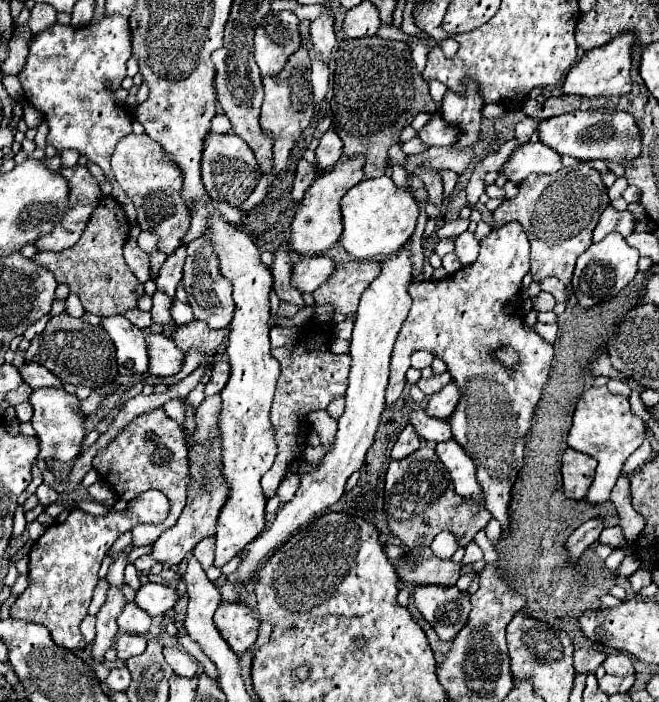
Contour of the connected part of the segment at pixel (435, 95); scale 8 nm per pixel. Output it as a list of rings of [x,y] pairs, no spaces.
[[[437,80],[428,81],[428,85],[432,99],[435,101],[435,103],[441,106],[441,101],[447,92],[447,87]]]

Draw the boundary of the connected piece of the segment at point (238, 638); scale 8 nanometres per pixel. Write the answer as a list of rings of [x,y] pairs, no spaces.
[[[221,601],[213,621],[215,621],[221,637],[227,641],[227,645],[239,655],[243,655],[247,649],[251,649],[251,645],[257,639],[259,619],[241,601],[237,601],[237,603]]]

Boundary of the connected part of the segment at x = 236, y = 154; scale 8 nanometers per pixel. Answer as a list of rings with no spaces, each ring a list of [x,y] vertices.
[[[209,133],[203,149],[201,175],[203,175],[203,185],[213,201],[225,201],[233,207],[239,207],[257,187],[261,179],[261,169],[255,161],[251,147],[241,137],[237,137],[235,133],[227,133],[227,135]]]

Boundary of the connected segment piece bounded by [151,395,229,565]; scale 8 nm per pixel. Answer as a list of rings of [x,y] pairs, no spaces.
[[[219,395],[207,397],[199,407],[197,407],[197,429],[195,429],[195,443],[193,447],[189,447],[189,463],[191,463],[191,483],[189,483],[189,495],[187,495],[187,505],[181,513],[181,517],[177,519],[177,523],[161,533],[161,537],[153,543],[151,549],[151,557],[155,561],[167,563],[167,565],[175,565],[181,563],[191,551],[193,547],[205,539],[215,535],[215,525],[217,525],[217,515],[225,503],[225,497],[229,493],[229,487],[223,479],[221,473],[221,437],[219,437],[219,425],[217,425],[217,417],[221,409],[221,399]]]

